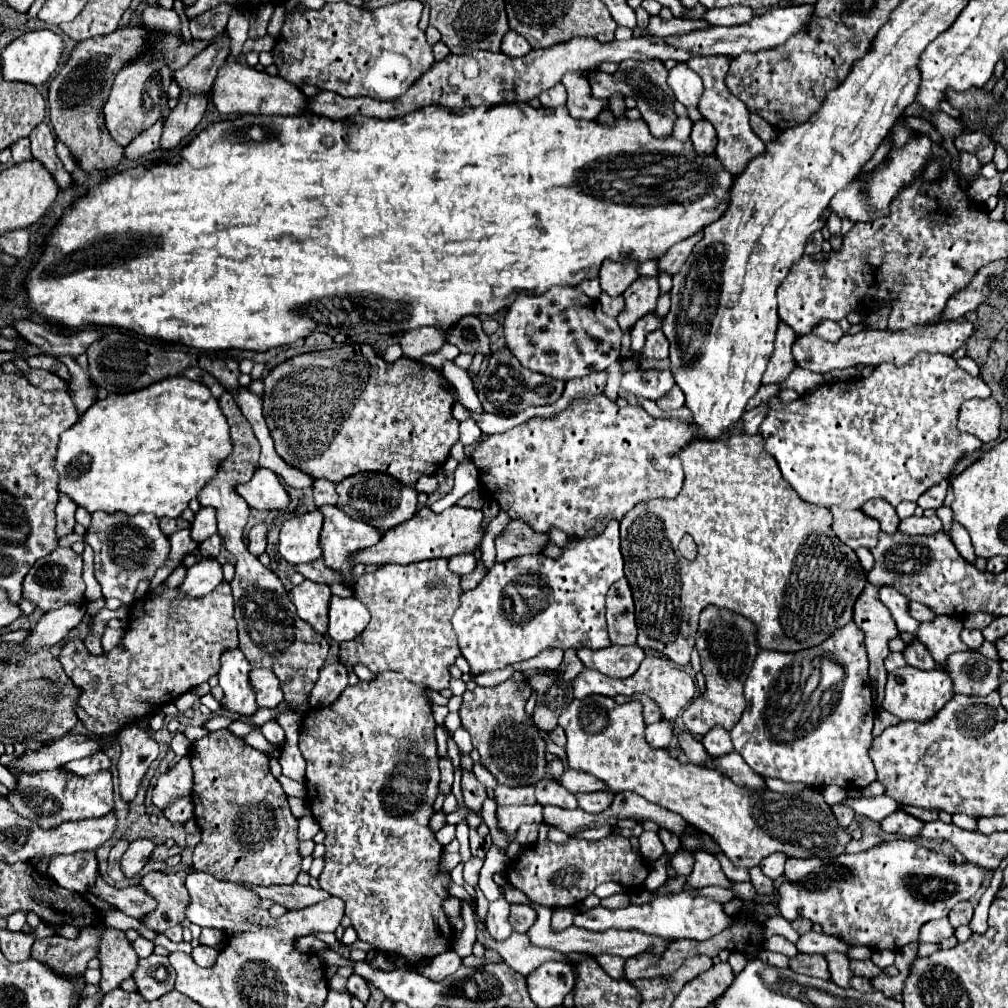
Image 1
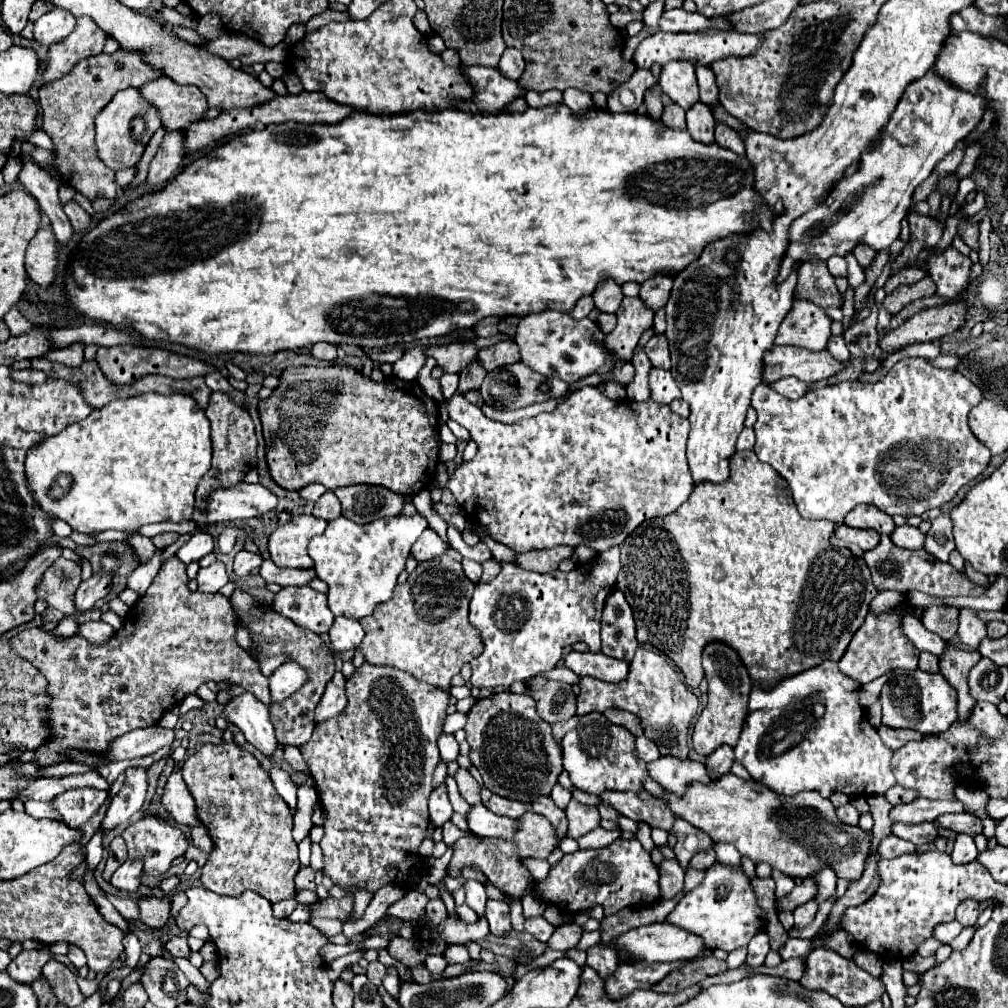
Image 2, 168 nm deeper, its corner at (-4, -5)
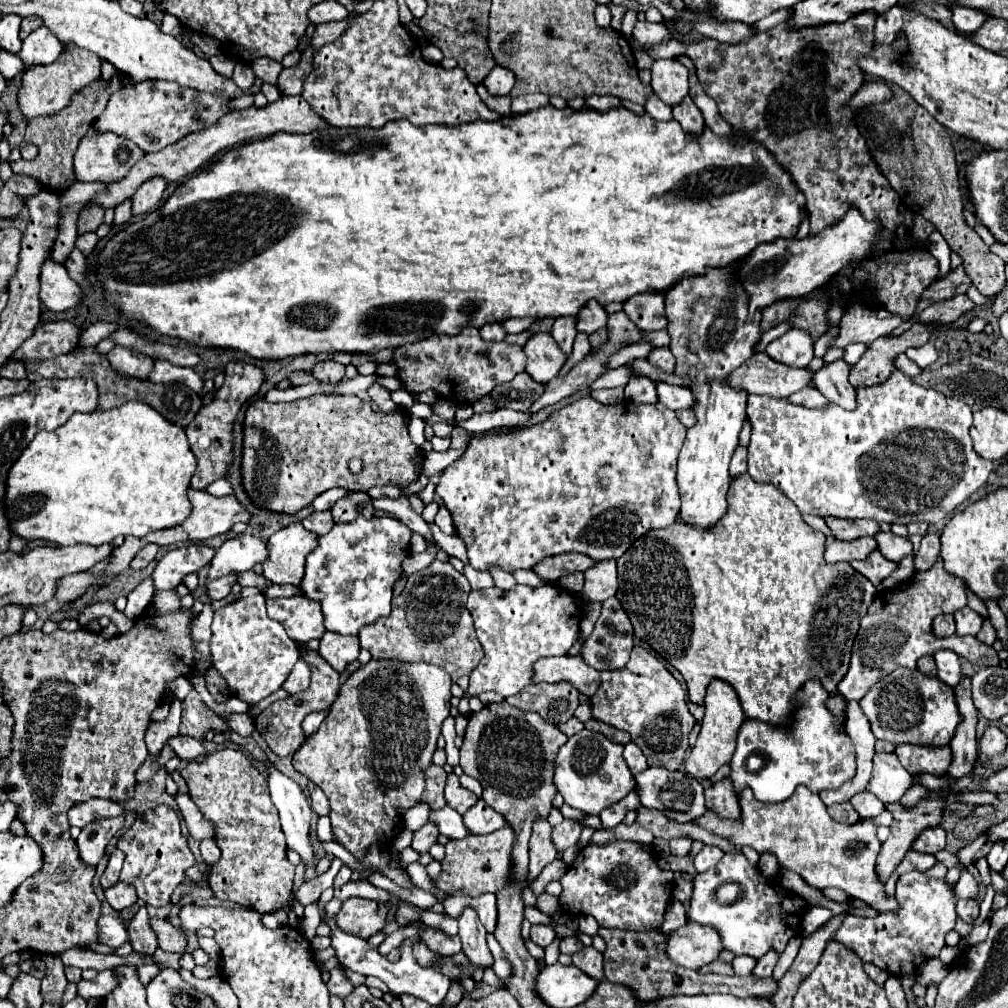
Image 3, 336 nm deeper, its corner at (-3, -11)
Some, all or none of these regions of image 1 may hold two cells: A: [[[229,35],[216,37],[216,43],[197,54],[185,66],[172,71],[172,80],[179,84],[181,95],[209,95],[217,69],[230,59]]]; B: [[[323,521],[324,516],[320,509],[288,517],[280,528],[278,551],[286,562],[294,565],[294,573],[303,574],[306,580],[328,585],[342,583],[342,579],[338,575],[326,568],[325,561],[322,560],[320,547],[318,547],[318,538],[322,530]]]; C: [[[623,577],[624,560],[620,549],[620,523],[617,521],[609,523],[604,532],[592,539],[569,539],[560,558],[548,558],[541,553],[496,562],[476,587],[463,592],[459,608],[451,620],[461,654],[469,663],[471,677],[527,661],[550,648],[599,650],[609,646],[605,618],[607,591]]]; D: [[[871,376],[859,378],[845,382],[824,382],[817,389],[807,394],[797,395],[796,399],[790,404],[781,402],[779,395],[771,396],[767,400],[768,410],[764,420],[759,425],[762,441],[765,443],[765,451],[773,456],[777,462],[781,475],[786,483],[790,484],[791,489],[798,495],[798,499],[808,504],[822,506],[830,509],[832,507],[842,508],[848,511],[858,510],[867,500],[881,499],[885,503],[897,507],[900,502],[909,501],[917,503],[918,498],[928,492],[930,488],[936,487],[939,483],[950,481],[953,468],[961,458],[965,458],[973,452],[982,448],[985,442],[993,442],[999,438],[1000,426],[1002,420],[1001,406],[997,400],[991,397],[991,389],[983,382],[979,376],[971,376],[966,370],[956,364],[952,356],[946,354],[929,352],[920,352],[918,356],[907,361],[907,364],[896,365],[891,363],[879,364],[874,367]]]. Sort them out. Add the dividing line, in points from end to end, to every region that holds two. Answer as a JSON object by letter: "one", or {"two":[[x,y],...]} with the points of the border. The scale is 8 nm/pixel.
{"A":"one","B":{"two":[[321,558],[307,561],[294,565]]},"C":"one","D":{"two":[[990,397],[967,399],[957,416],[956,426],[983,443]]}}

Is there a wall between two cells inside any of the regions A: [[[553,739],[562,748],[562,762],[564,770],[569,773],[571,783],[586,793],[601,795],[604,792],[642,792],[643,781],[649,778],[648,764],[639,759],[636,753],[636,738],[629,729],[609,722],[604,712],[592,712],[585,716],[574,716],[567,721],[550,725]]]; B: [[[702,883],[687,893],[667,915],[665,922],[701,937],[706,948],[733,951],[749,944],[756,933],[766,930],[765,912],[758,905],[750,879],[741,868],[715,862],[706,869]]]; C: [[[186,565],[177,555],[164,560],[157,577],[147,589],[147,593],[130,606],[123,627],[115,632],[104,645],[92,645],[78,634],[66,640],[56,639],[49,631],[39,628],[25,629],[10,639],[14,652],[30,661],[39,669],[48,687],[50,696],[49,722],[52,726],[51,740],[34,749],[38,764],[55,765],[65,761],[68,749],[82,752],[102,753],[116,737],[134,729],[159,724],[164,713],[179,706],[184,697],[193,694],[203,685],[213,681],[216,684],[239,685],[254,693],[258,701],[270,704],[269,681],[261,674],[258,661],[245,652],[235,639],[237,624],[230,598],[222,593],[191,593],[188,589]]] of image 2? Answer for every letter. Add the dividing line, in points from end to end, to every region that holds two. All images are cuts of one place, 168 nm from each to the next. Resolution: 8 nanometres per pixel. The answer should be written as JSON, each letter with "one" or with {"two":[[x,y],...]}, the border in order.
{"A":{"two":[[578,716],[575,727],[561,739],[560,743]]},"B":"one","C":"one"}

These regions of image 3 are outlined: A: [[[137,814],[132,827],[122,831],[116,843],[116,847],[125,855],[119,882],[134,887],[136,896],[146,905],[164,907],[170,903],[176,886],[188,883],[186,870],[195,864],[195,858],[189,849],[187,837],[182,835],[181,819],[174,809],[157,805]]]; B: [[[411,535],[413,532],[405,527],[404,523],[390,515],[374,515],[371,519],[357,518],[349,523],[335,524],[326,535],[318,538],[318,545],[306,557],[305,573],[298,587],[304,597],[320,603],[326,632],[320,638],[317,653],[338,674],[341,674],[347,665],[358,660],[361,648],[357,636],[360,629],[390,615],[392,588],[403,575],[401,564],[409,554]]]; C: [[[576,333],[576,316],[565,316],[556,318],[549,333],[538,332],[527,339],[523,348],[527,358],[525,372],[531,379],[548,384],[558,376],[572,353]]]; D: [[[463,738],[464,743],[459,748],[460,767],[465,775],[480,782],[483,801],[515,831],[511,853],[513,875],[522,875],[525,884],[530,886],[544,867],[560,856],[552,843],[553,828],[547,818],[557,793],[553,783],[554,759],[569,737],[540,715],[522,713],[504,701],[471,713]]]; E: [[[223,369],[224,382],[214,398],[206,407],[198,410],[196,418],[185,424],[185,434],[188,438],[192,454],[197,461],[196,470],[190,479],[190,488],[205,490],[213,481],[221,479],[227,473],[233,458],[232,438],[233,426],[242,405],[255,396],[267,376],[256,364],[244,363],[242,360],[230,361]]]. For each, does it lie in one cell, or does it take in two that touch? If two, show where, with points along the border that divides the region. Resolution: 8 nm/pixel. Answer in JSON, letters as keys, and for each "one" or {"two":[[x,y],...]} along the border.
{"A":"one","B":{"two":[[326,630],[341,634],[356,636]]},"C":{"two":[[550,332],[557,346],[567,355]]},"D":{"two":[[546,819],[540,817],[532,824],[531,835],[528,840],[528,873],[525,878]]},"E":"one"}

